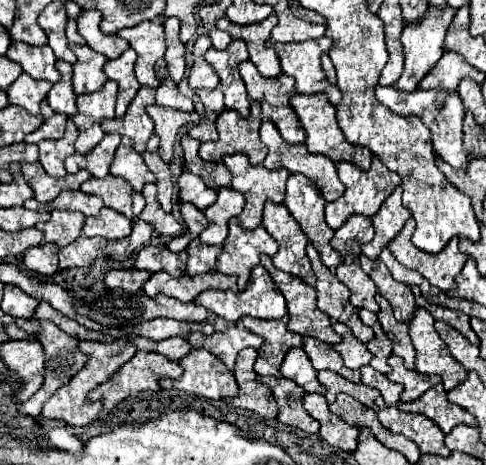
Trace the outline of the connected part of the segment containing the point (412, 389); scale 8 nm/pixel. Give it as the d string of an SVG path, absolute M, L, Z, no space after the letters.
M392 355L388 359L388 365L392 367L388 379L396 381L396 383L400 383L404 387L404 393L400 395L400 401L404 401L404 403L418 399L424 391L428 391L430 387L434 387L434 385L440 383L438 375L422 375L418 371L406 369L404 363L402 363L402 359L398 355Z

